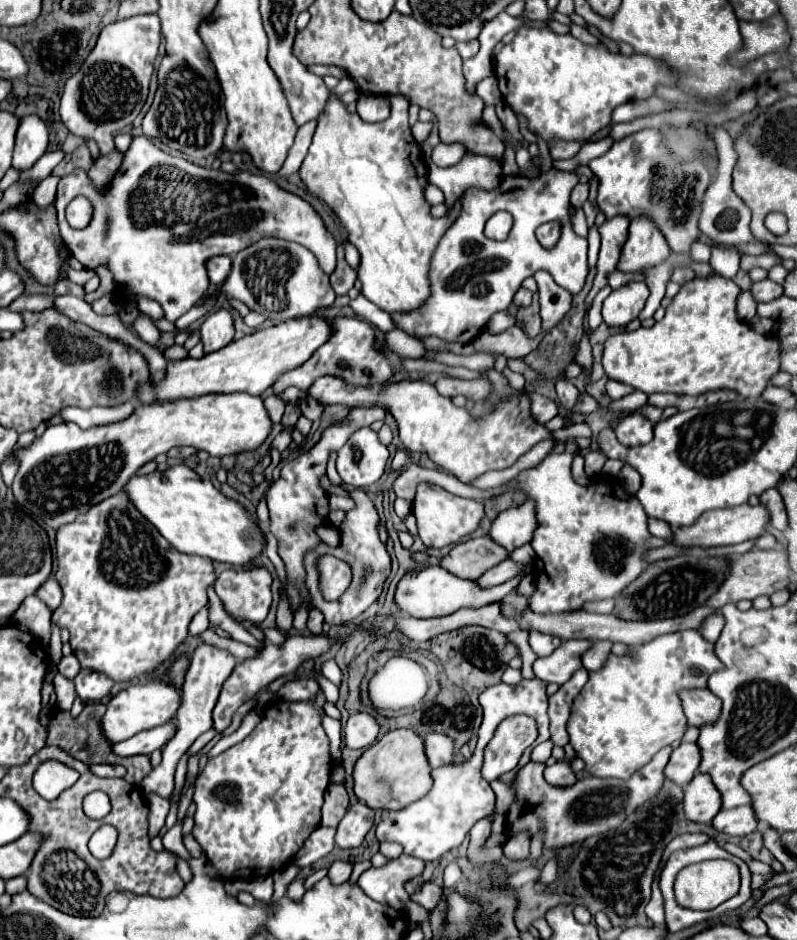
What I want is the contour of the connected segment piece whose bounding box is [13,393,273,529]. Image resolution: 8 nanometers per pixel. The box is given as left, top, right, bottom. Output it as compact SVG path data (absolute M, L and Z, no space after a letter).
M213 393L165 405L137 405L129 419L87 431L75 423L53 425L27 449L17 449L21 467L13 481L13 495L17 505L37 523L57 529L75 521L77 515L89 511L95 503L123 491L139 467L171 447L191 445L213 457L237 455L259 449L271 435L271 429L273 421L263 399L247 393Z

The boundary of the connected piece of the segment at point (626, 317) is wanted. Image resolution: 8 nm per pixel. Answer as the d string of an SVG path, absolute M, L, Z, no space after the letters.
M627 283L603 301L603 321L609 327L625 327L629 321L637 319L645 301L649 297L649 289L645 283Z

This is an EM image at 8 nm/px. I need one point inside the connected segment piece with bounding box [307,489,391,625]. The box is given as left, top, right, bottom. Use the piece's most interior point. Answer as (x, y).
(361, 547)

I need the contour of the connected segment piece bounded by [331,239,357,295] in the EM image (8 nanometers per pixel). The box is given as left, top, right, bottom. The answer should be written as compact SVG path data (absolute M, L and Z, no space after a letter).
M345 239L337 248L337 265L335 271L331 273L331 285L335 289L337 295L347 295L347 291L353 287L355 279L357 279L357 271L353 271L344 258L345 245L349 244Z

